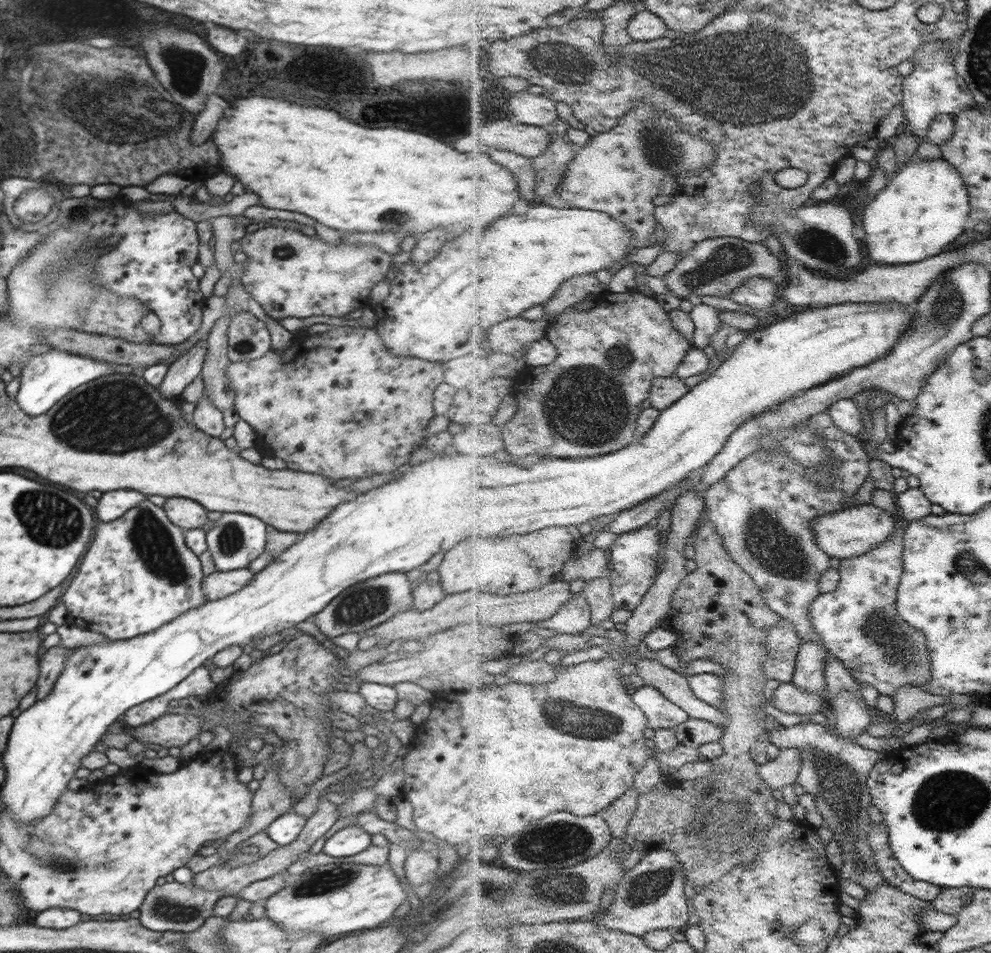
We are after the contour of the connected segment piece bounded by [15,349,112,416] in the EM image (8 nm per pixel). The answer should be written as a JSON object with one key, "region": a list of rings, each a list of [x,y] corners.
{"region":[[[52,349],[39,355],[30,357],[30,360],[21,367],[20,389],[15,397],[18,406],[30,416],[44,414],[61,398],[70,394],[74,389],[90,383],[112,372],[108,361],[91,359],[78,353]]]}

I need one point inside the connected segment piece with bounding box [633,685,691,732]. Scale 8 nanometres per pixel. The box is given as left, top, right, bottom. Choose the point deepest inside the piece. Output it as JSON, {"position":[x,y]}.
{"position":[663,713]}

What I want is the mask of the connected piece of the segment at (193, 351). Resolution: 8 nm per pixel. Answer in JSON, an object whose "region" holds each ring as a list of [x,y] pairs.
{"region":[[[207,338],[196,343],[190,350],[169,364],[169,370],[159,388],[163,397],[176,396],[199,375],[207,356]]]}

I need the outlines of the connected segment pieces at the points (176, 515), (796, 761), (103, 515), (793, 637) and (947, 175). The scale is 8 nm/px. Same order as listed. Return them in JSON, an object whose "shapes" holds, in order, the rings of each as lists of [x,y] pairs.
{"shapes":[[[[180,496],[167,498],[163,506],[166,517],[183,530],[201,528],[208,522],[209,510],[201,504]]],[[[788,748],[780,753],[779,757],[760,766],[764,780],[773,790],[782,790],[786,786],[798,783],[802,767],[802,750]]],[[[118,489],[103,493],[96,505],[96,520],[98,523],[108,523],[125,516],[131,508],[140,504],[147,496],[132,489]]],[[[783,617],[775,627],[769,630],[769,637],[766,639],[769,659],[765,667],[770,680],[794,683],[803,643],[797,624],[789,618]]],[[[916,157],[867,205],[864,224],[870,258],[884,264],[910,264],[940,254],[944,246],[954,242],[964,232],[964,222],[968,212],[972,212],[972,204],[968,204],[968,191],[959,170],[946,159],[924,160]]]]}

